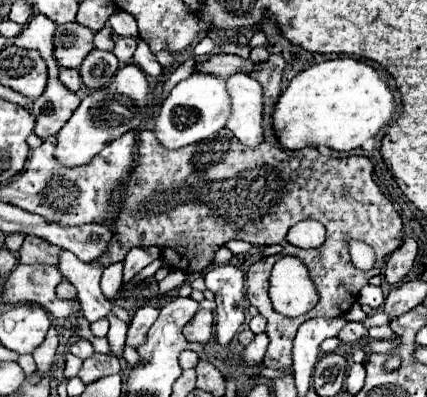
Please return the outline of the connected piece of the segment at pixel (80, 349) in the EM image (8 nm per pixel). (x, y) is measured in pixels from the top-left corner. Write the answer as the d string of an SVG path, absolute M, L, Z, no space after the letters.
M78 340L78 342L74 342L74 344L70 346L70 352L76 354L78 358L86 360L86 358L90 358L90 356L94 354L94 348L92 348L92 344L90 344L88 340Z

